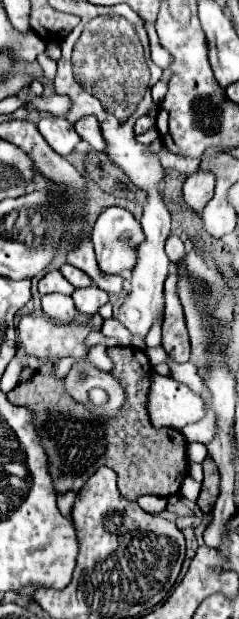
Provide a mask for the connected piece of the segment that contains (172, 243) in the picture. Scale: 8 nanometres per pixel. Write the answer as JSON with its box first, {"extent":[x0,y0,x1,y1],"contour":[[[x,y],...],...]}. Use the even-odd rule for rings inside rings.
{"extent":[165,236,185,264],"contour":[[[169,236],[167,238],[167,246],[165,246],[165,250],[167,250],[167,256],[169,256],[169,260],[173,262],[173,264],[181,264],[183,262],[183,256],[185,256],[185,246],[183,246],[183,242],[177,238],[177,236]]]}

